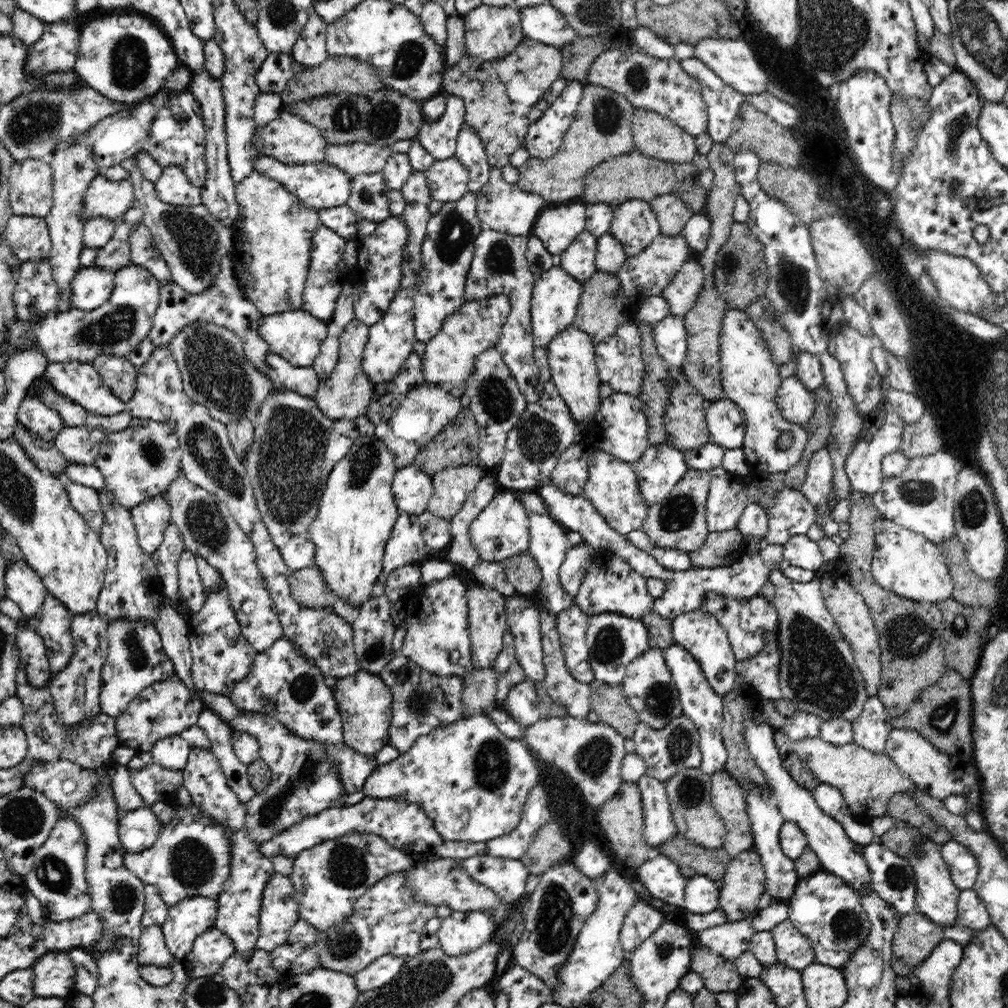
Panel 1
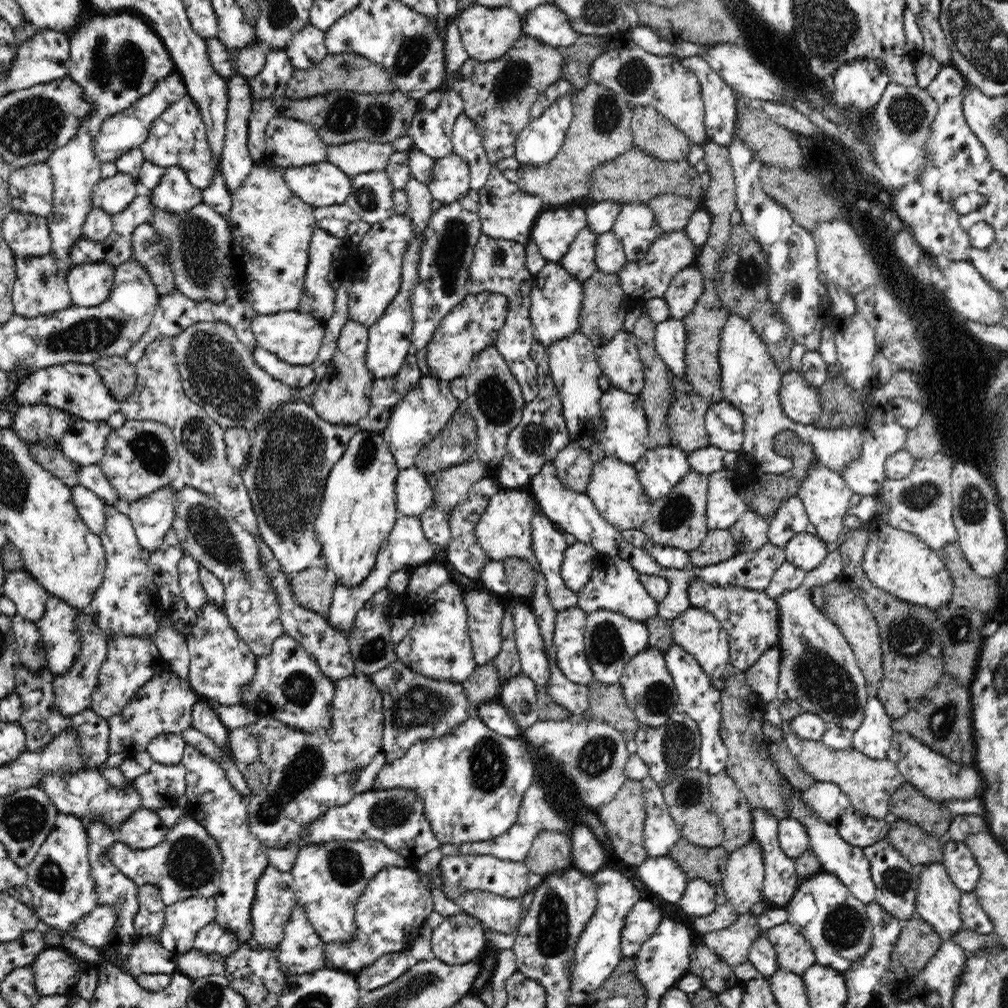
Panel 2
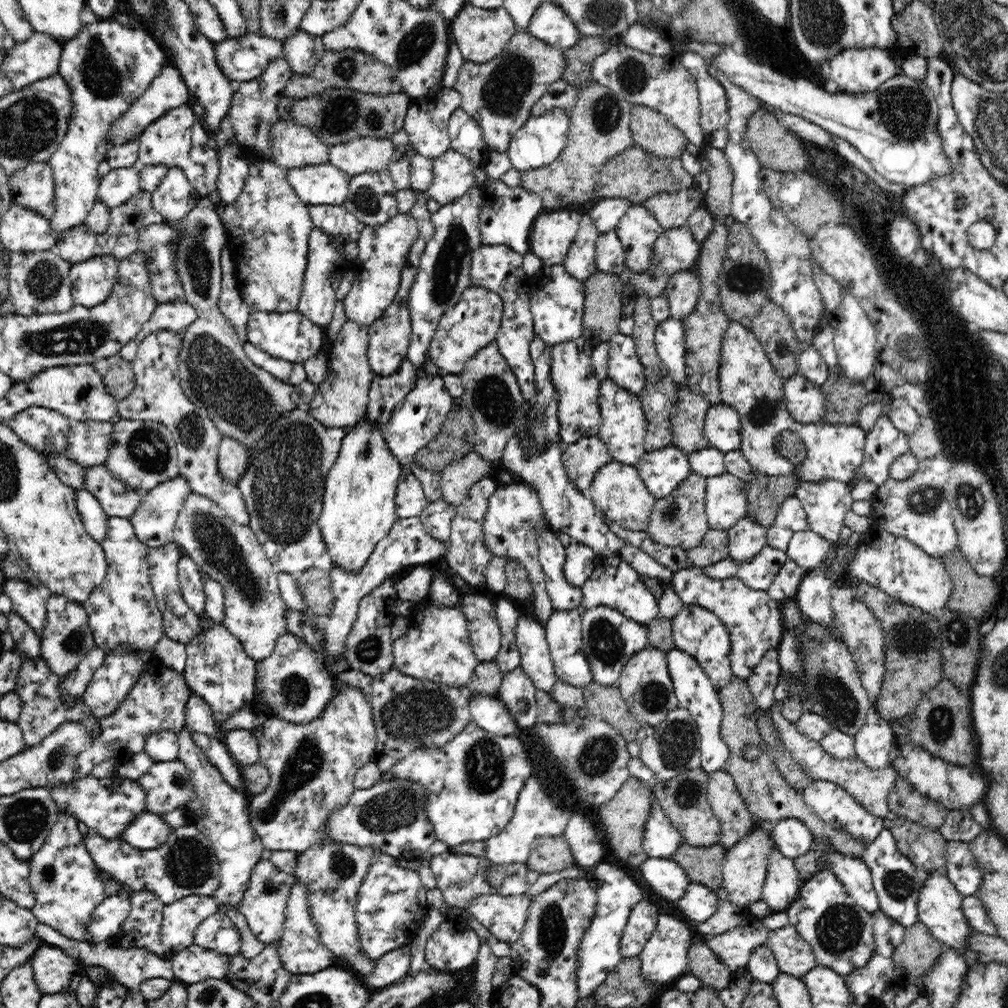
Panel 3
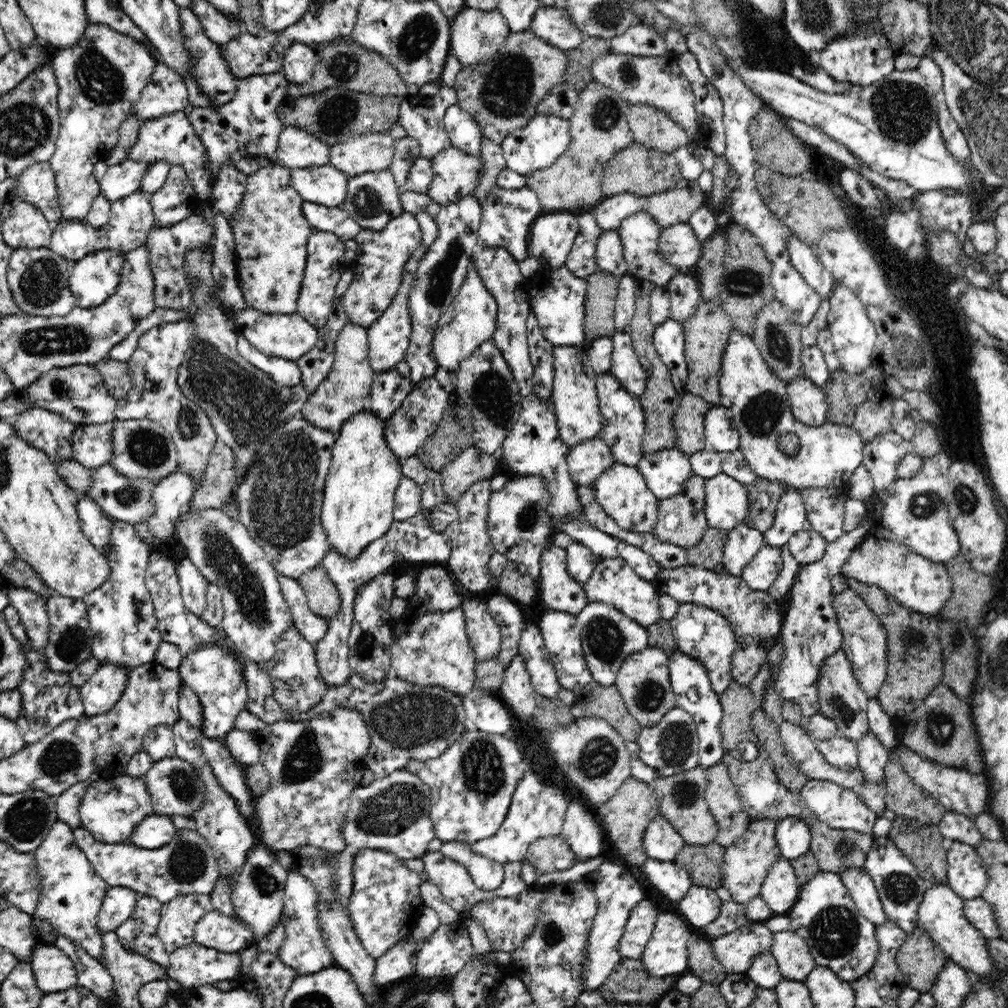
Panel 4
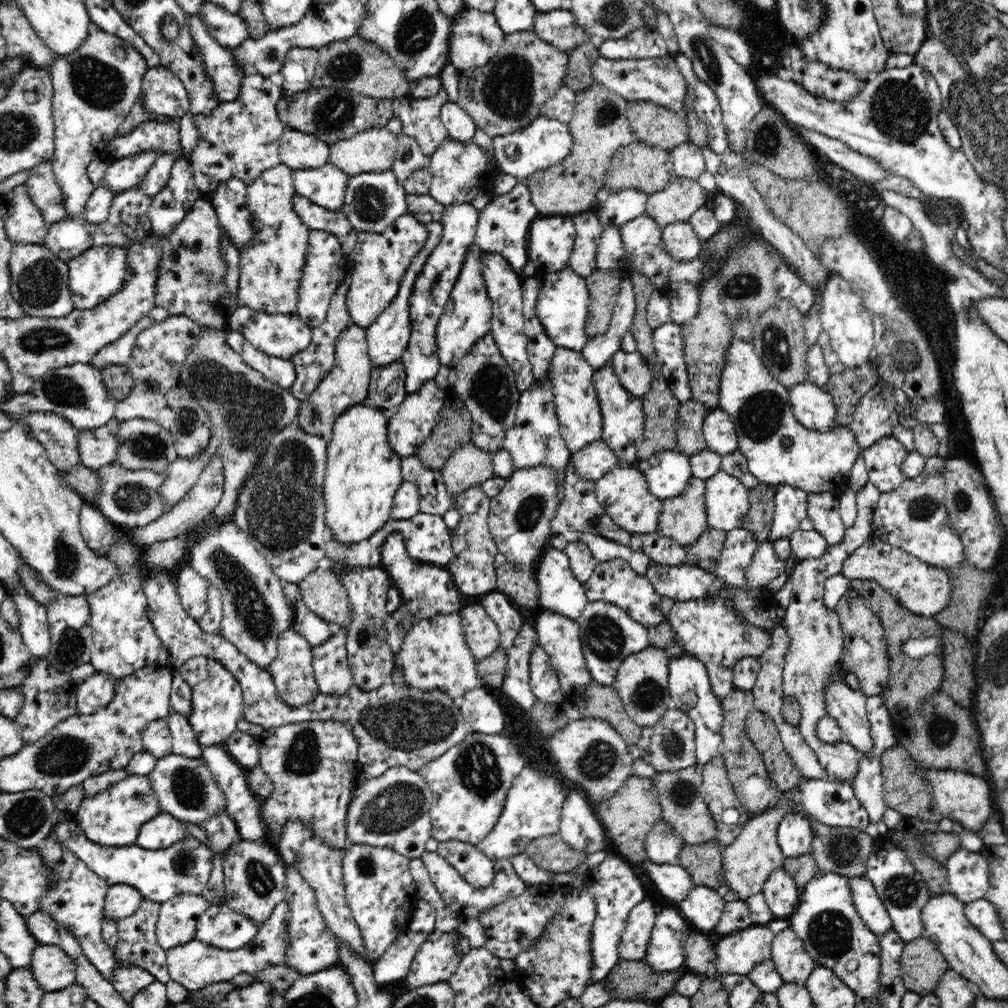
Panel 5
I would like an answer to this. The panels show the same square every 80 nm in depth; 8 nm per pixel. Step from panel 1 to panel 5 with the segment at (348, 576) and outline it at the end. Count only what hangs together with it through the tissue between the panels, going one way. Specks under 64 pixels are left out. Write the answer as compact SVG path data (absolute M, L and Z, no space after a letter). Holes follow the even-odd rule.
M368 400L352 404L332 424L332 438L328 441L326 470L323 480L323 502L325 503L326 525L336 541L360 542L382 529L391 518L393 499L403 483L401 475L402 457L394 452L388 440L389 414Z

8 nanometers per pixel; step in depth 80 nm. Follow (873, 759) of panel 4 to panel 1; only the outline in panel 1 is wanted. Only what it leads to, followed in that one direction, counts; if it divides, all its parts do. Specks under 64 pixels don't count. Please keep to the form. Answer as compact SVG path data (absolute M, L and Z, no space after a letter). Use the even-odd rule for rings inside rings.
M878 696L869 697L863 706L862 714L853 722L853 741L876 754L885 754L886 741L893 729L889 712Z

